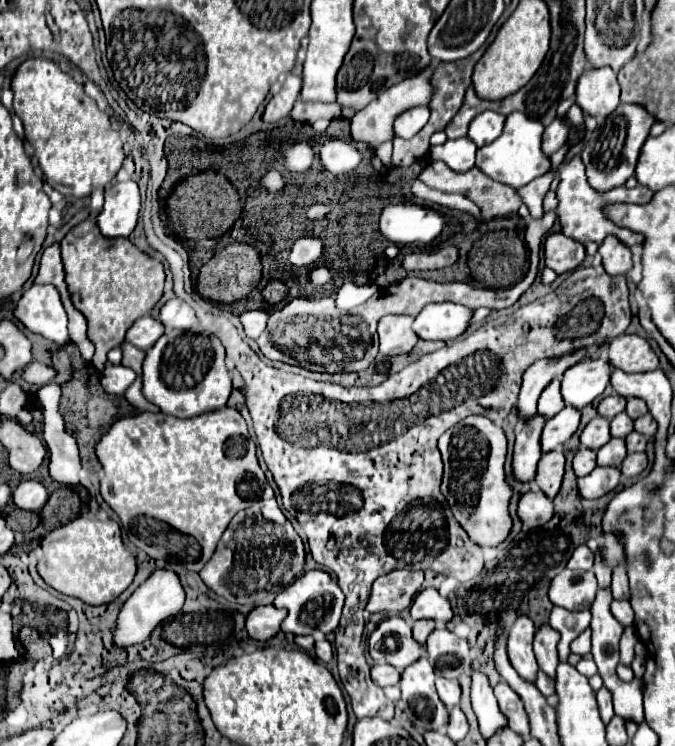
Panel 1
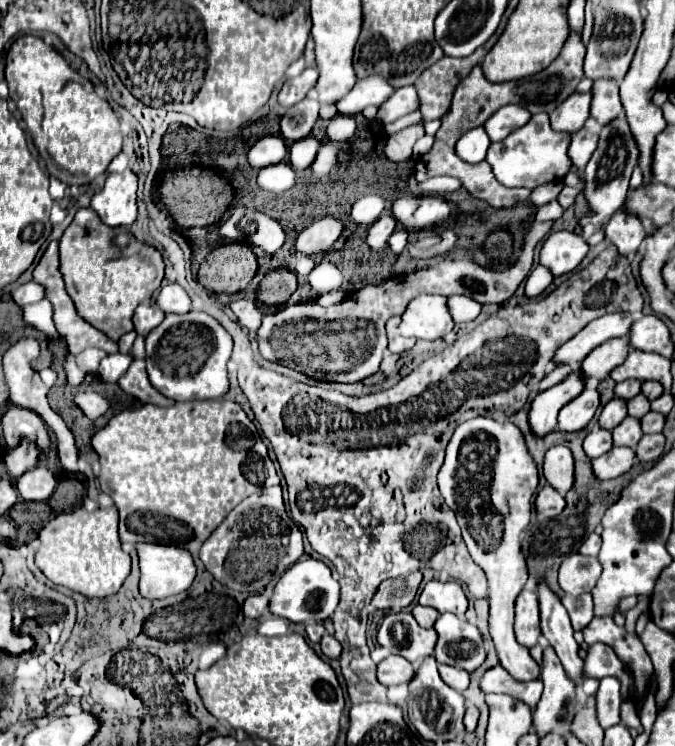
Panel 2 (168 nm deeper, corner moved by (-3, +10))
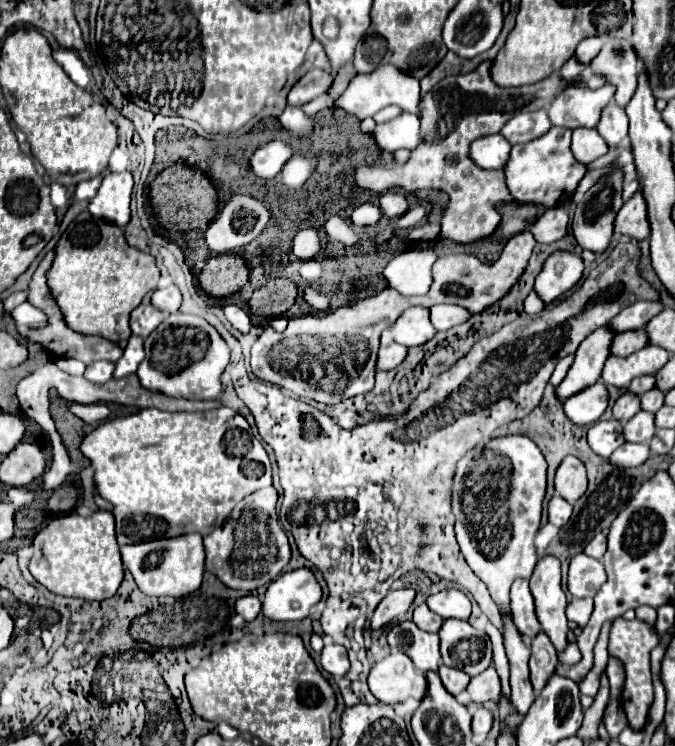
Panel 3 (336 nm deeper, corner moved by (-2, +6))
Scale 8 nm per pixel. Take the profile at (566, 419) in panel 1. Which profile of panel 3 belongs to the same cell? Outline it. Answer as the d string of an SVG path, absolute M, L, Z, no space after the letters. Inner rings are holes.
M596 382L594 386L570 396L564 402L564 414L572 424L586 426L594 424L604 414L606 406L608 406L608 392L600 382Z

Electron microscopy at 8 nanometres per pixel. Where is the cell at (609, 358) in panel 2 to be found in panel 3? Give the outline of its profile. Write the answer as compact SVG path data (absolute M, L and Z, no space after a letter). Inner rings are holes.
M644 330L622 332L622 334L616 334L614 344L610 344L610 354L614 354L614 356L630 356L630 354L638 352L640 348L644 348L646 344L648 344L648 338L646 338Z

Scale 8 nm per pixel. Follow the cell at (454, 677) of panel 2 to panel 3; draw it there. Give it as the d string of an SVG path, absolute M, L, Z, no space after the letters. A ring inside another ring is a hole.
M440 664L438 674L440 674L440 678L442 678L444 688L446 688L450 694L454 694L454 696L458 696L460 692L464 692L464 690L466 690L466 684L470 682L470 676L468 676L466 672L460 672L460 670L456 670L456 668L448 668L448 666L444 666L444 664Z

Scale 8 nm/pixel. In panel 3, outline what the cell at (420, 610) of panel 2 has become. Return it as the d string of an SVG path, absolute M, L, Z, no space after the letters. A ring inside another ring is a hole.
M422 604L422 606L418 606L418 608L414 610L414 618L412 618L412 620L414 620L414 624L416 624L420 630L424 630L424 632L438 632L440 626L442 626L442 622L444 622L438 614L430 612L426 604Z

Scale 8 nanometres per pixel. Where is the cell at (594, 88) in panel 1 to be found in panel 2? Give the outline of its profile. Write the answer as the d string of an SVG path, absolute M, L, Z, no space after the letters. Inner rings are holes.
M595 80L591 116L601 126L623 116L623 104L619 100L619 84L615 84L615 80Z

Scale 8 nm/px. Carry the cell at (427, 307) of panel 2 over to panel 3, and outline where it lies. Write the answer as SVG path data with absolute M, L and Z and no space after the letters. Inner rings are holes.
M412 306L400 314L392 326L394 340L404 346L422 346L432 340L438 330L430 322L430 310L422 306Z

